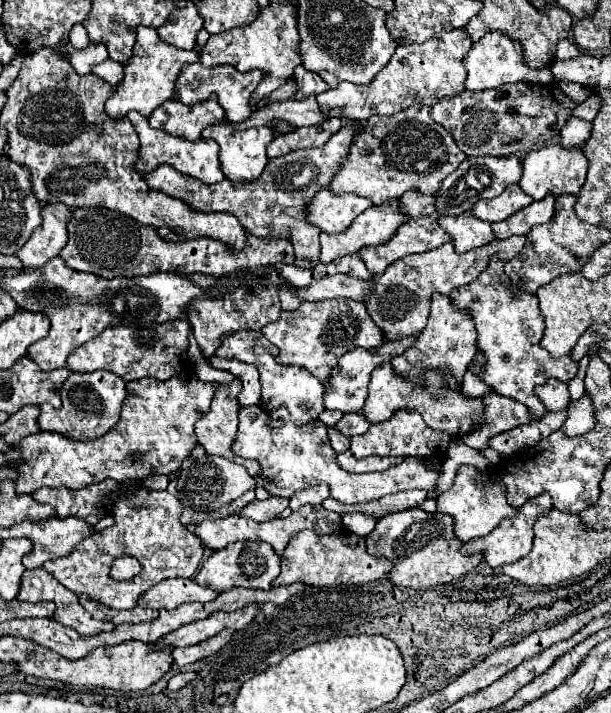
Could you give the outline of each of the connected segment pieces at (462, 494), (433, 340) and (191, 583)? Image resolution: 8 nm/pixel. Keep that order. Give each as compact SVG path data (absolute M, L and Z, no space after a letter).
M462 465L456 471L454 485L436 499L438 511L454 517L456 537L462 539L464 543L474 539L474 537L488 535L488 531L492 531L496 525L500 525L500 521L516 515L518 507L512 507L506 501L506 485L502 479L504 479L504 467L502 465L496 465L488 471L480 471L472 465Z
M436 293L432 295L432 311L428 317L428 325L420 331L416 343L406 349L402 355L392 359L392 367L396 373L418 381L416 377L424 373L428 367L452 367L452 375L456 375L458 383L462 383L462 375L468 369L468 363L472 361L472 355L476 351L476 327L470 311L460 309L452 303L452 297Z
M164 579L140 595L138 607L174 609L180 603L190 603L190 601L206 603L216 599L216 595L218 591L200 587L194 579Z

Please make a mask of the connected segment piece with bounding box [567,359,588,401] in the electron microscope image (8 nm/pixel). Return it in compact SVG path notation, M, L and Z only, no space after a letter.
M581 359L578 362L577 374L567 383L571 401L580 399L585 393L584 377L586 375L587 361L588 359Z

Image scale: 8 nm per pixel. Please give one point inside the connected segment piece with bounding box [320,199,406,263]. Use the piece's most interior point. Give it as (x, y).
(375, 225)

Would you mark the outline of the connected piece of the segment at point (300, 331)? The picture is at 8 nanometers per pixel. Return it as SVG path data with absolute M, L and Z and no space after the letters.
M352 299L304 301L296 311L282 311L278 321L268 323L262 333L278 345L278 363L306 367L324 385L328 385L330 369L346 351L354 347L380 347L384 343L384 331L372 321L366 305Z

